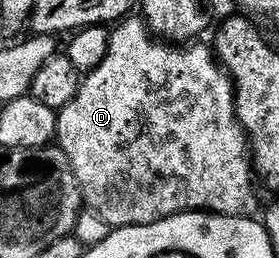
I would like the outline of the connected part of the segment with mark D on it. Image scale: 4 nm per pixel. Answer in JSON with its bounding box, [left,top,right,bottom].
[56,16,256,227]

